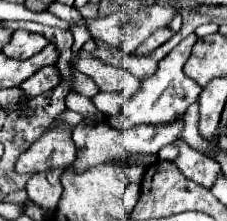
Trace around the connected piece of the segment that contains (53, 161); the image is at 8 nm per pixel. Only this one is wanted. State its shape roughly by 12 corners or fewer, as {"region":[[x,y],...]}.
{"region":[[54,127],[20,155],[16,171],[68,169],[72,129]]}

